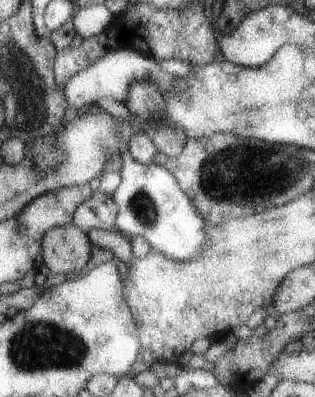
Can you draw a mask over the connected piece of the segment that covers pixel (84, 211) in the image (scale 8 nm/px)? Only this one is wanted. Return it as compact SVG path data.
M96 193L76 210L73 223L85 232L94 228L114 230L119 214L118 204L113 196Z

